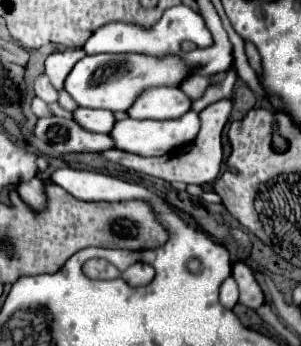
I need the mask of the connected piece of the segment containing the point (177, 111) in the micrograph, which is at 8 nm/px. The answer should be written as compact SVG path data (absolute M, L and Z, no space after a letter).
M154 87L144 91L128 109L132 119L178 119L188 113L192 99L178 87Z

